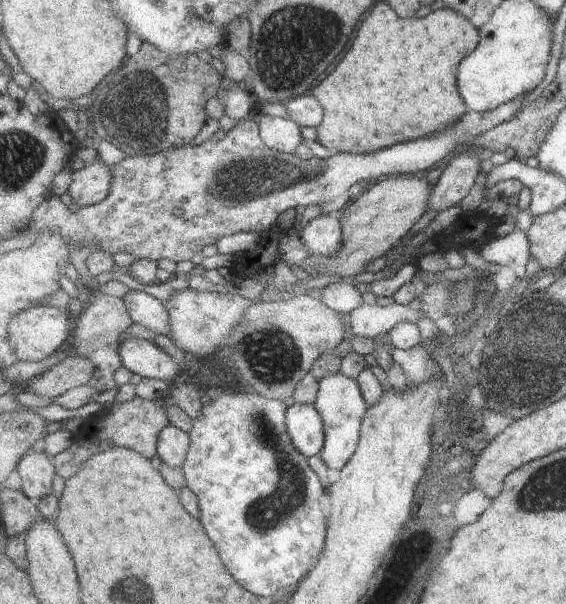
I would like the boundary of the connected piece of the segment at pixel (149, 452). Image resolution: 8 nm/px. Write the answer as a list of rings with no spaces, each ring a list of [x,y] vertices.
[[[135,396],[131,401],[124,403],[110,402],[109,408],[105,408],[100,415],[87,418],[84,423],[74,432],[73,445],[65,452],[53,458],[53,463],[56,468],[56,474],[67,479],[74,477],[81,469],[81,467],[91,458],[98,454],[101,450],[114,448],[128,448],[135,452],[141,453],[146,459],[151,459],[157,455],[157,442],[163,429],[166,429],[171,423],[166,415],[164,403],[171,400],[169,396],[157,400],[147,400]]]

